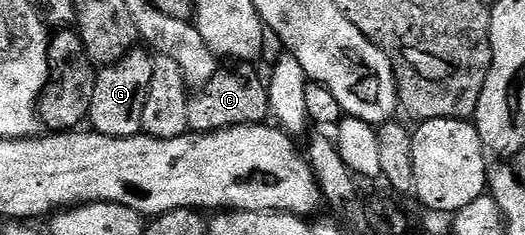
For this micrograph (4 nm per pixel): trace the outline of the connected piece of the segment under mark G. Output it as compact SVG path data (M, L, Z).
M142 48L132 49L117 63L104 65L96 72L89 118L94 132L106 137L137 137L143 133L141 111L145 111L145 95L149 95L149 83L153 83L155 57Z

